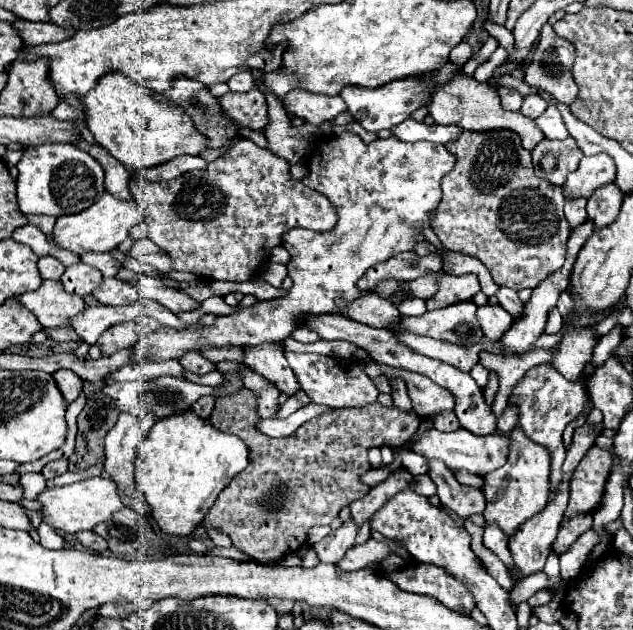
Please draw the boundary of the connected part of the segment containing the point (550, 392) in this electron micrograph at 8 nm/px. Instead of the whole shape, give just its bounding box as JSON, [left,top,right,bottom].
[509,362,589,500]

